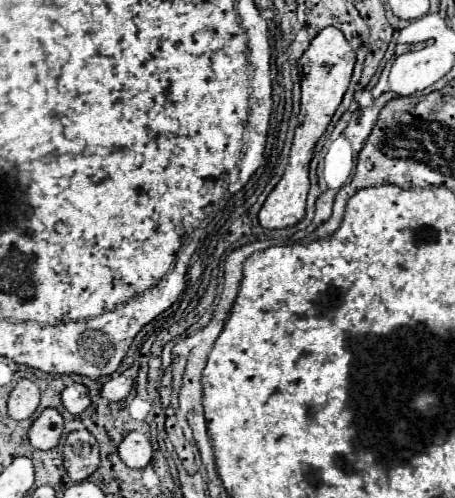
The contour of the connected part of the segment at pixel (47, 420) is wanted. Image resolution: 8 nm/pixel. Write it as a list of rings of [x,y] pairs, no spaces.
[[[45,409],[29,429],[29,441],[35,449],[53,449],[63,433],[63,417],[57,409]]]

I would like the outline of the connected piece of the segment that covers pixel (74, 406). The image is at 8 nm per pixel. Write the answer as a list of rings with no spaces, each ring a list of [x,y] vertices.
[[[71,383],[63,389],[61,393],[61,403],[63,407],[73,413],[73,415],[81,415],[89,405],[89,395],[87,395],[87,387],[85,385],[79,385],[79,383]]]

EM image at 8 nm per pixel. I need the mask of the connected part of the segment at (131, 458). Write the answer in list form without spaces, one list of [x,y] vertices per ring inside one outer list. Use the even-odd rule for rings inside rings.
[[[131,431],[119,443],[119,457],[127,467],[145,467],[151,461],[153,449],[149,445],[147,435],[139,431]]]

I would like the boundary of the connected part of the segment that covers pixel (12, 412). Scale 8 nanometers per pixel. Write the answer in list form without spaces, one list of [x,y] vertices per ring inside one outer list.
[[[19,379],[9,393],[9,417],[13,419],[29,419],[39,407],[39,387],[29,379]]]

